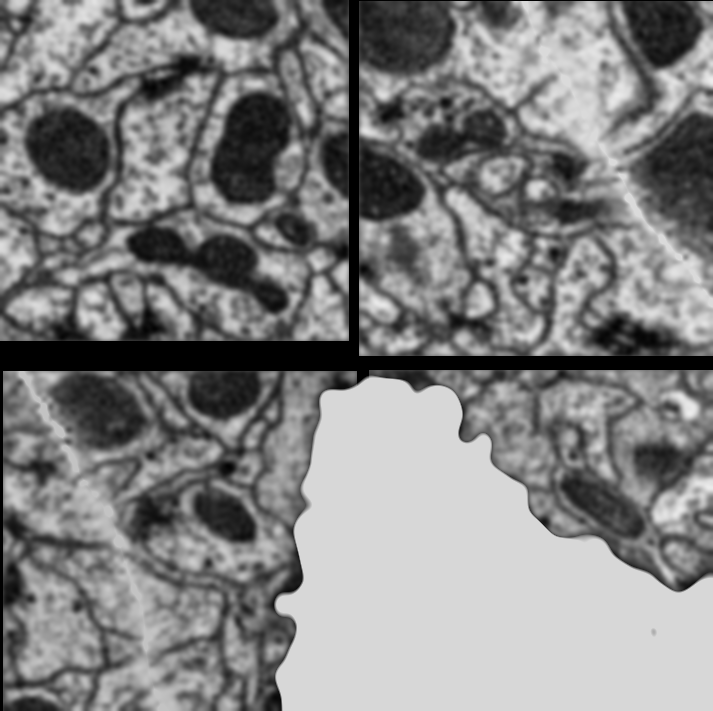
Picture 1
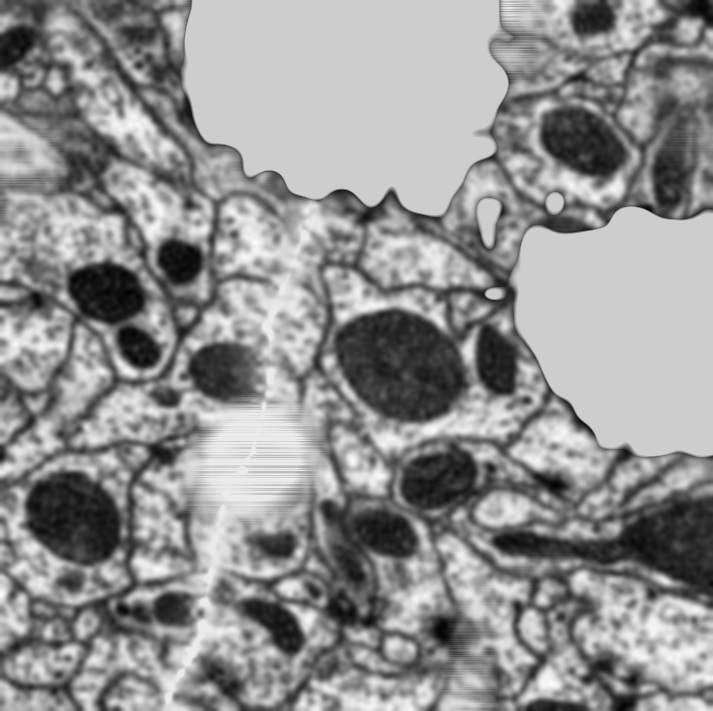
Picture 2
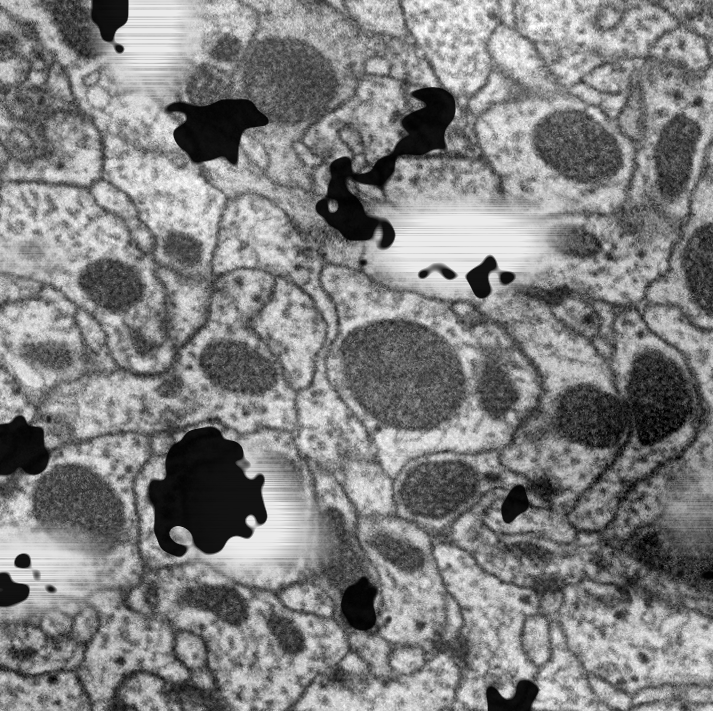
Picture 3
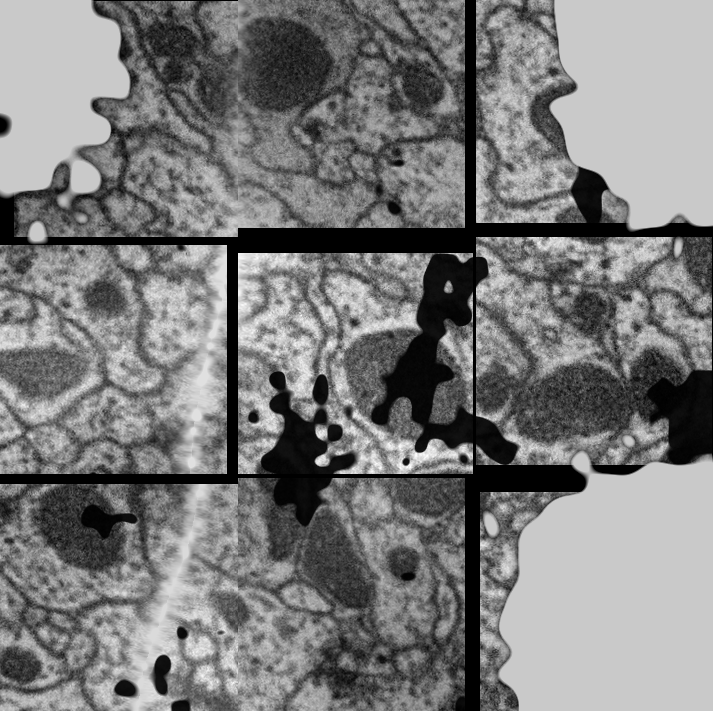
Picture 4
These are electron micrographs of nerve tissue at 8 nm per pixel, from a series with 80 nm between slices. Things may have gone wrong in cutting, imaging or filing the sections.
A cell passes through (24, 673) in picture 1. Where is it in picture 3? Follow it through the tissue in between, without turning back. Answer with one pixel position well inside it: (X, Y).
(562, 450)

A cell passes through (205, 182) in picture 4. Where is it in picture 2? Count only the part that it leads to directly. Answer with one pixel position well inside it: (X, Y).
(177, 223)

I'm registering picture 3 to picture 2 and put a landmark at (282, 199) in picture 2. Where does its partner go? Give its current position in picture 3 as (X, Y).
(283, 191)

